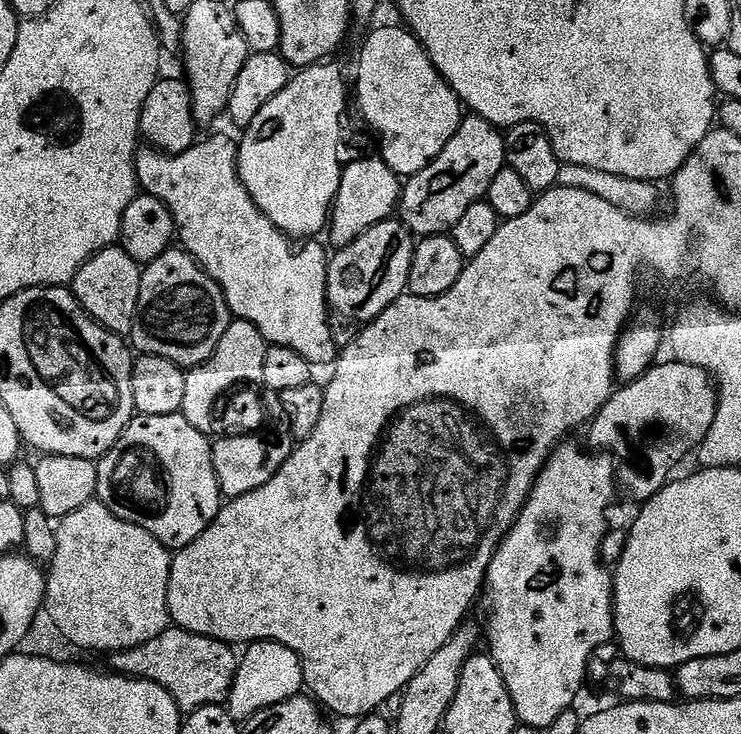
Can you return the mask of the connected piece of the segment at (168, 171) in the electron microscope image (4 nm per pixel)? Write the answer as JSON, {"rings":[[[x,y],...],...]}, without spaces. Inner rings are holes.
{"rings":[[[212,136],[209,140],[201,139],[193,144],[190,150],[186,150],[177,156],[170,156],[167,152],[157,152],[151,146],[144,146],[136,153],[136,182],[137,185],[147,195],[158,198],[158,202],[162,202],[170,210],[170,214],[176,223],[176,236],[182,245],[183,251],[187,252],[201,268],[204,269],[206,275],[213,280],[215,284],[222,290],[224,301],[228,304],[228,311],[237,320],[245,320],[254,325],[262,334],[262,338],[267,340],[269,345],[277,344],[278,346],[286,346],[290,350],[298,350],[298,354],[302,354],[302,358],[306,358],[309,364],[319,366],[319,364],[331,365],[338,356],[338,344],[336,348],[336,340],[332,337],[332,328],[328,325],[328,316],[330,317],[330,309],[328,306],[328,261],[329,253],[324,253],[324,248],[320,242],[293,242],[283,232],[277,230],[274,222],[270,222],[270,218],[266,218],[266,214],[262,214],[262,210],[258,210],[258,206],[254,202],[254,198],[250,198],[250,194],[246,190],[246,186],[240,177],[240,171],[236,165],[236,149],[238,147],[235,139],[231,140],[228,136]]]}

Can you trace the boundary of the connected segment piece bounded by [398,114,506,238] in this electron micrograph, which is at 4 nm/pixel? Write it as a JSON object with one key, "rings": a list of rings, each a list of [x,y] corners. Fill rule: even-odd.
{"rings":[[[468,114],[461,119],[458,130],[446,150],[418,174],[407,177],[400,193],[398,216],[413,237],[442,236],[451,233],[470,206],[481,203],[490,190],[498,170],[506,167],[505,133],[480,116]]]}

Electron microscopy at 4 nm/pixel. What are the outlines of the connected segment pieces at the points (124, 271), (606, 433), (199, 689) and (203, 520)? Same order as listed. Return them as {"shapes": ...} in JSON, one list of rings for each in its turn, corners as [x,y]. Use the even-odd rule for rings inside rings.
{"shapes":[[[[119,246],[104,248],[94,254],[78,270],[71,282],[70,291],[84,311],[115,336],[131,337],[134,318],[138,310],[141,265]]],[[[657,362],[648,371],[642,373],[637,380],[627,381],[623,386],[617,387],[587,429],[587,432],[589,431],[588,440],[596,447],[593,449],[612,457],[616,465],[619,487],[623,491],[625,488],[626,491],[633,492],[640,502],[648,501],[651,496],[658,494],[660,489],[669,483],[673,475],[671,472],[691,452],[693,455],[706,438],[706,434],[710,434],[710,426],[714,426],[716,417],[718,389],[713,377],[698,366],[667,363]]],[[[169,626],[162,634],[158,634],[158,638],[150,638],[150,642],[142,646],[115,653],[111,660],[111,667],[119,675],[134,676],[137,680],[149,680],[162,686],[184,714],[211,704],[223,705],[231,694],[240,664],[237,649],[233,645],[175,626]]],[[[183,414],[174,416],[135,415],[118,438],[118,442],[105,456],[101,456],[98,470],[96,499],[134,526],[142,526],[162,546],[179,550],[190,546],[214,522],[222,507],[218,474],[214,474],[213,441],[198,431]]]]}

